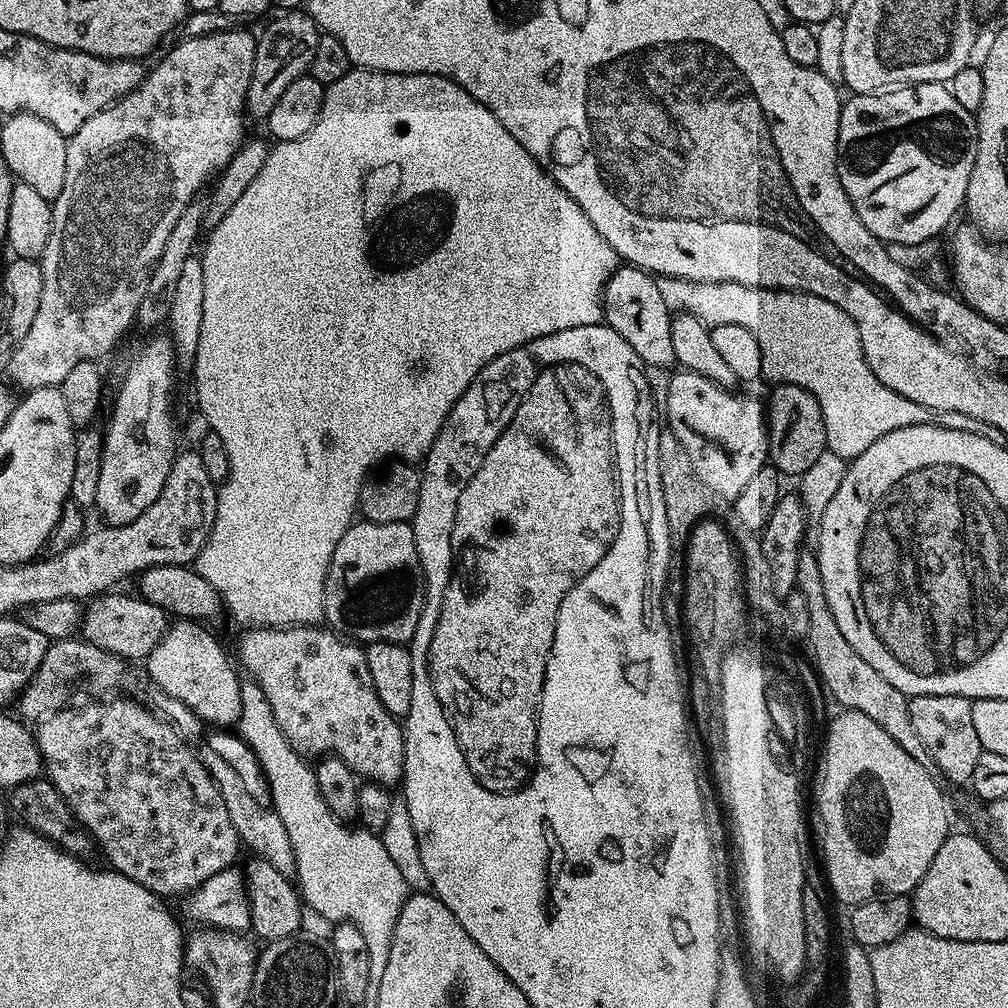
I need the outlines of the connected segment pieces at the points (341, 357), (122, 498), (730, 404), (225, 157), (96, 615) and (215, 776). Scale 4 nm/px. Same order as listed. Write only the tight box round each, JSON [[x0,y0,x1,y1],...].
[[194,67,618,628],[95,335,178,524],[662,370,769,502],[6,32,257,390],[82,590,170,662],[207,755,296,877]]

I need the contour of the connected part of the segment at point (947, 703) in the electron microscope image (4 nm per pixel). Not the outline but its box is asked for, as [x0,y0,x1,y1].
[908,694,982,785]

